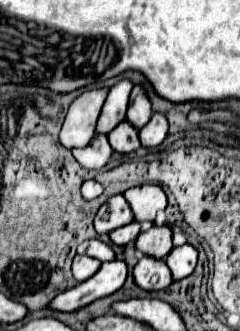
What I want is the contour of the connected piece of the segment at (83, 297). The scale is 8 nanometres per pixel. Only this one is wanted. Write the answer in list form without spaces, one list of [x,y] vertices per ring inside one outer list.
[[[115,259],[111,263],[103,263],[99,273],[95,273],[95,277],[91,277],[83,283],[77,283],[69,291],[63,291],[59,297],[55,297],[55,301],[51,301],[49,309],[77,311],[101,297],[115,293],[117,289],[123,287],[125,279],[127,279],[127,265],[123,261]]]

